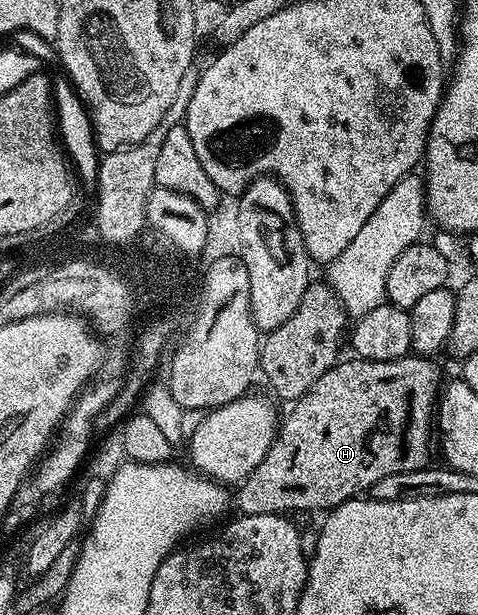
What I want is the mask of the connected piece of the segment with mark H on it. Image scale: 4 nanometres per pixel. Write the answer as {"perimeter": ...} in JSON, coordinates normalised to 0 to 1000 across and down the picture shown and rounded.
{"perimeter":[[[854,574],[822,587],[772,587],[749,580],[732,582],[720,582],[680,607],[672,607],[672,613],[663,613],[663,620],[655,620],[646,634],[628,649],[615,650],[607,657],[609,670],[594,681],[590,676],[575,702],[575,715],[567,719],[563,737],[554,737],[546,756],[538,756],[538,763],[529,763],[529,769],[521,769],[521,776],[498,787],[494,798],[500,800],[494,805],[490,800],[490,823],[494,818],[506,836],[588,837],[611,834],[609,831],[669,831],[669,834],[682,834],[695,824],[711,824],[722,815],[774,800],[776,790],[789,782],[797,782],[797,776],[814,776],[814,769],[839,769],[856,763],[881,763],[895,758],[893,725],[902,720],[902,701],[906,707],[906,663],[912,660],[914,644],[923,634],[918,597],[908,590],[912,585],[866,574]]]}

